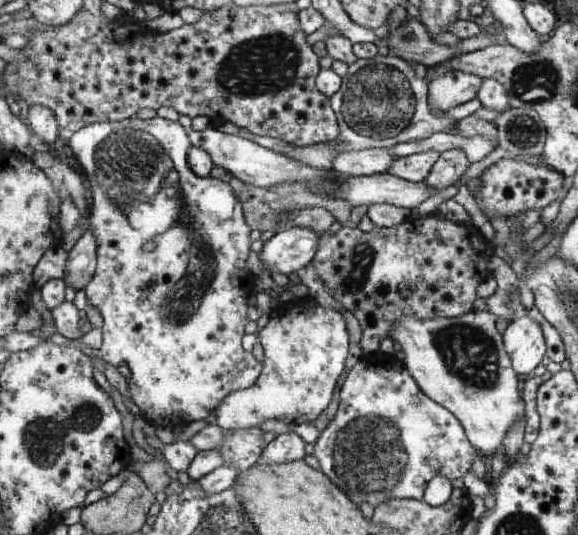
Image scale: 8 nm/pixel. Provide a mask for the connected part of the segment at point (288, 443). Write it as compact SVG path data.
M295 432L278 435L266 448L259 464L280 464L302 460L307 443Z

